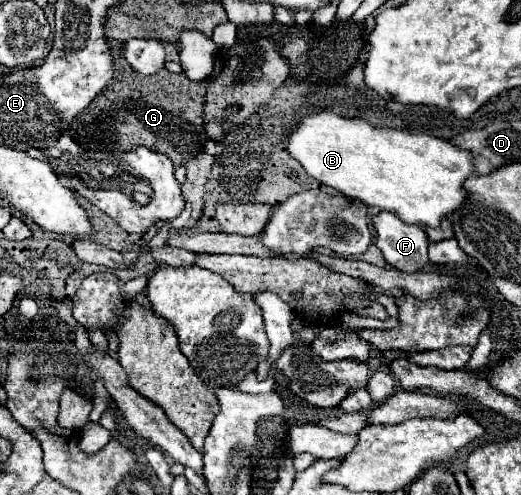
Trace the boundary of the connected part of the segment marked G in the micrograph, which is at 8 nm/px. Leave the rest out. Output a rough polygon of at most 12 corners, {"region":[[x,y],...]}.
{"region":[[109,40],[115,82],[73,120],[85,148],[165,148],[207,140],[209,82],[167,68],[137,76]]}

